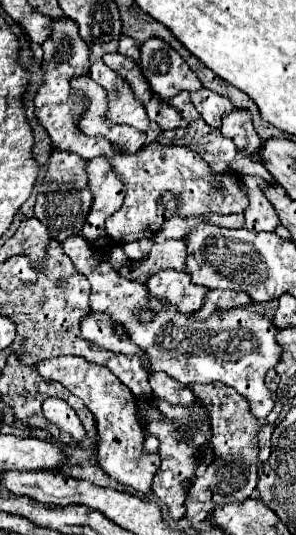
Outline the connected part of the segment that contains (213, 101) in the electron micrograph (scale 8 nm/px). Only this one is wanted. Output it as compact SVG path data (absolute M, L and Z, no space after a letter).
M207 89L191 93L191 101L193 101L197 113L203 117L203 121L211 127L221 127L223 115L233 109L231 103L227 103L225 99L219 99L219 95L215 95L213 91L207 91Z

